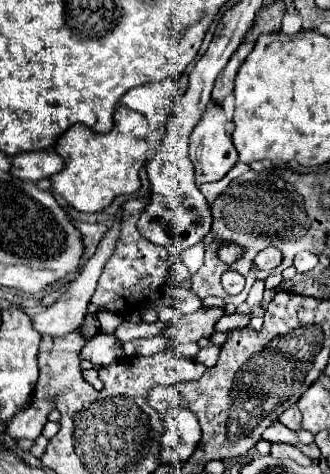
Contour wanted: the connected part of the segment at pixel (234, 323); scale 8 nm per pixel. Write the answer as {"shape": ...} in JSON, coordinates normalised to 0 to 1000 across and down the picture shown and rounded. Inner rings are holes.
{"shape":[[[727,658],[679,662],[648,686],[648,696],[655,700],[682,700],[688,696],[733,694],[752,688],[752,675],[758,675],[752,662],[727,662]]]}

